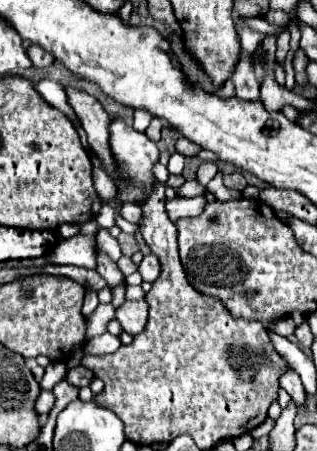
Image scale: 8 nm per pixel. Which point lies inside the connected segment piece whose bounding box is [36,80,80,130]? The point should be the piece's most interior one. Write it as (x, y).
(54, 93)

